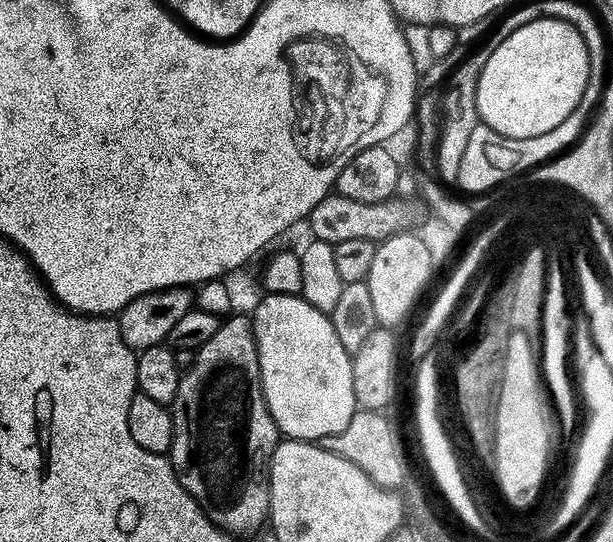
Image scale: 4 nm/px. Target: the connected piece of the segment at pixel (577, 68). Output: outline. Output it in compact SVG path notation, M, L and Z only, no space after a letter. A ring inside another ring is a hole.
M541 16L508 34L489 52L487 66L483 66L475 78L475 112L481 115L478 116L480 123L512 140L542 136L555 130L555 126L559 126L559 122L563 122L563 118L567 118L571 110L579 106L583 90L587 90L588 77L587 46L583 46L579 30L555 17Z

